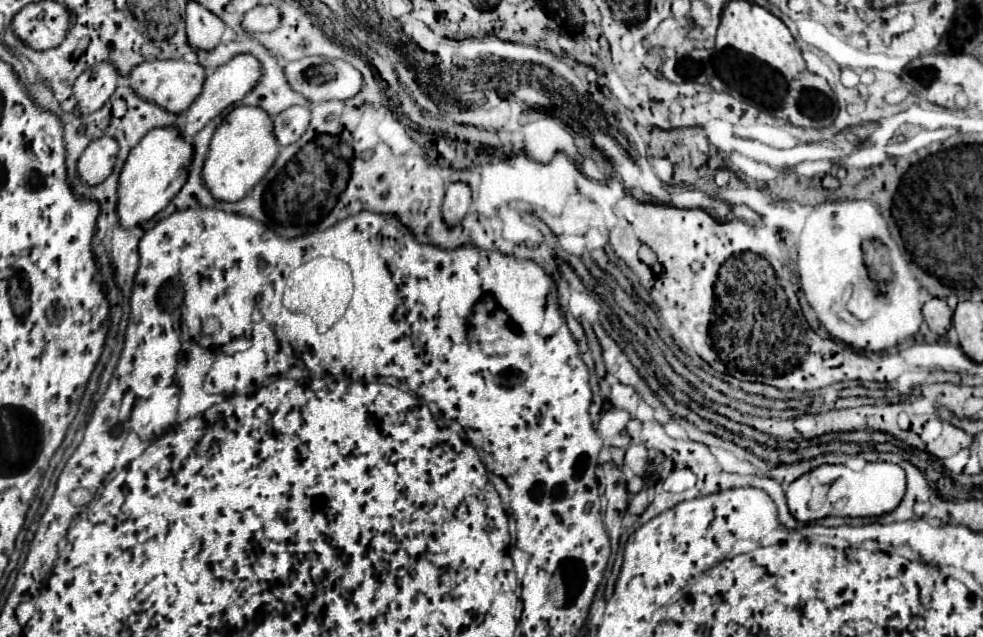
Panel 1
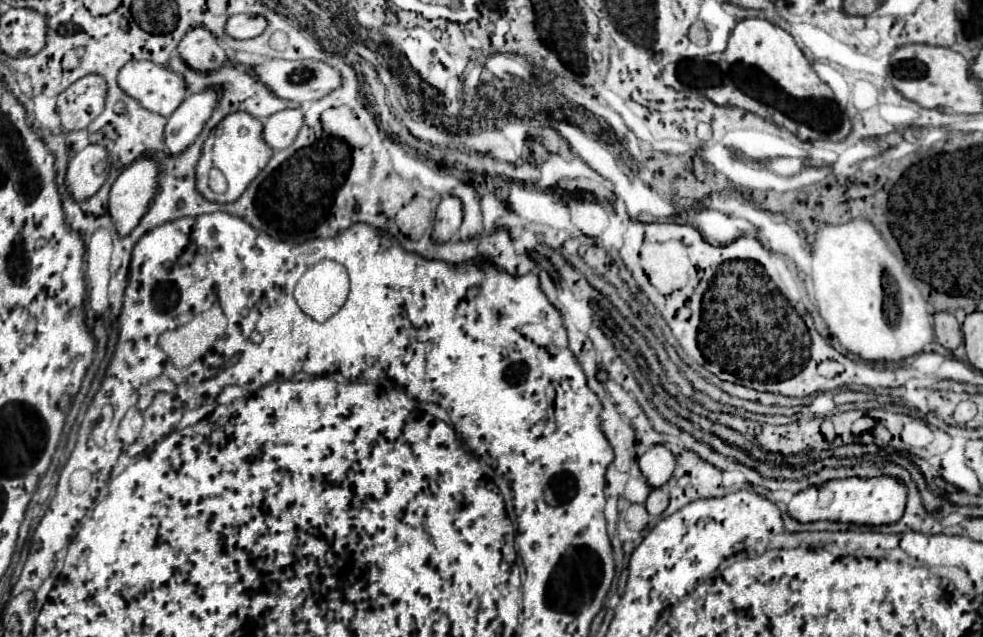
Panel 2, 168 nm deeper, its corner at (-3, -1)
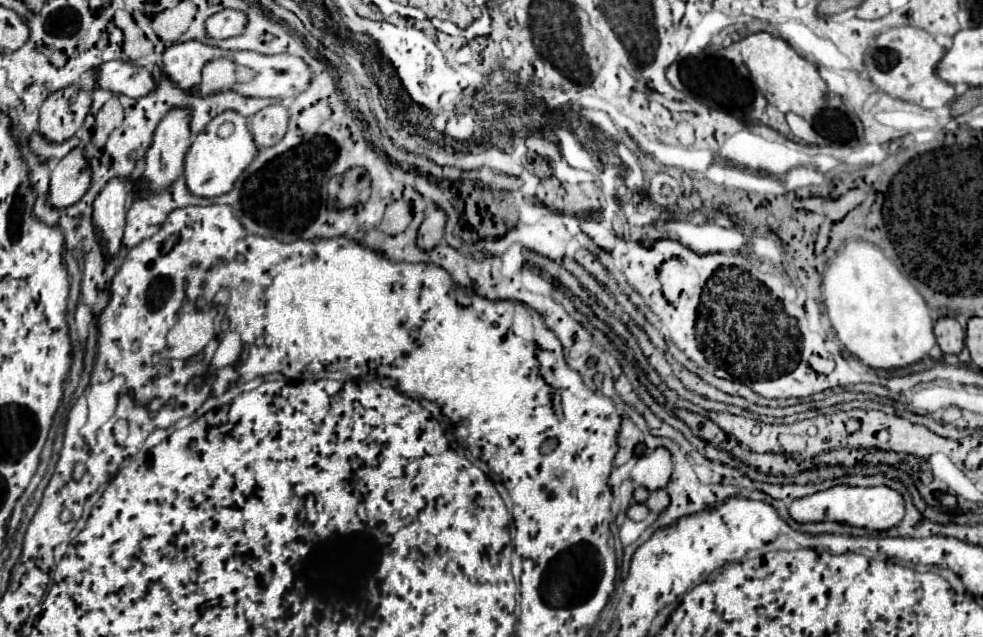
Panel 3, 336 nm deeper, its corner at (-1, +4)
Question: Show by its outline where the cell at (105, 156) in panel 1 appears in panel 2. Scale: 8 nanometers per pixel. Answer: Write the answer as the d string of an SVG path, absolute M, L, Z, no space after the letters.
M89 144L81 152L77 152L71 158L65 176L65 184L73 200L81 202L93 196L105 182L107 172L109 172L109 160L107 150L103 146Z

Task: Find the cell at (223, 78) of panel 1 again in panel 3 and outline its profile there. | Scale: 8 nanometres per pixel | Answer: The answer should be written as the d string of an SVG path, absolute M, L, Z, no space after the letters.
M173 107L155 129L153 143L145 155L147 165L143 171L143 183L153 193L159 193L165 187L169 187L183 173L183 163L185 163L185 155L187 155L189 147L191 147L191 109L189 107Z

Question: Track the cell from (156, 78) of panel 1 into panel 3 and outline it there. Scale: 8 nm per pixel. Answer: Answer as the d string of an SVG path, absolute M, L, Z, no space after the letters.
M117 59L117 61L109 61L101 65L99 87L113 91L117 95L139 99L155 91L157 83L147 67L137 67L131 61Z

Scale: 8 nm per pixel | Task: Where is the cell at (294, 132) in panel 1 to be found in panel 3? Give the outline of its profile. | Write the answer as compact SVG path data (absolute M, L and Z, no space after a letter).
M279 103L269 105L259 113L255 113L253 117L249 117L249 129L259 147L277 145L287 133L287 123L289 123L289 111Z

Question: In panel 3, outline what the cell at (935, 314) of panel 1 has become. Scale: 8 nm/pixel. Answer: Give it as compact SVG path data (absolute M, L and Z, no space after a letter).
M939 317L935 323L935 337L943 353L959 353L963 349L965 331L953 317Z

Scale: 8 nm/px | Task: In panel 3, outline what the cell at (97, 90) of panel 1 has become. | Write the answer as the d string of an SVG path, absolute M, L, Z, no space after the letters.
M65 87L55 91L41 105L39 111L39 133L49 141L65 141L75 135L75 131L83 125L93 97L89 91L79 87Z

